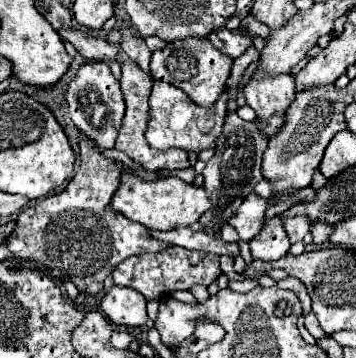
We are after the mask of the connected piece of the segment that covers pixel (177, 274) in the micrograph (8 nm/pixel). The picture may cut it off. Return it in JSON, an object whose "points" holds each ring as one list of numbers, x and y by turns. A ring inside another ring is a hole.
{"points":[[167,247,165,251,159,251,159,253,143,253,143,255,127,257,111,273,115,285,131,287,131,289,139,291,147,301,161,301,161,299,169,297,167,293,173,293,179,289,189,291,193,285,209,287,219,275,221,275,221,269,219,269,217,255,189,251,183,247]]}

